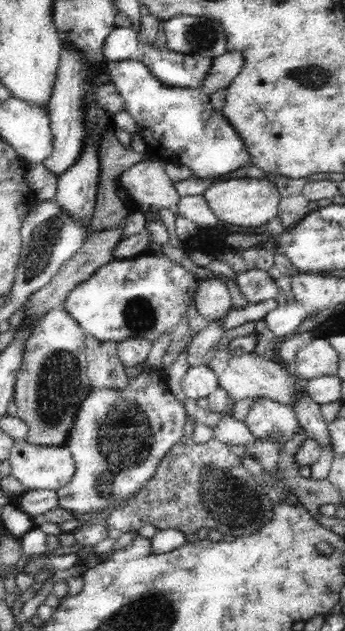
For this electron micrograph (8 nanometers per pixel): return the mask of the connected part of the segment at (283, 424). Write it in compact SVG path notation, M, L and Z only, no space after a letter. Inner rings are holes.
M253 397L253 406L243 421L256 438L282 445L302 428L292 407L271 398Z

